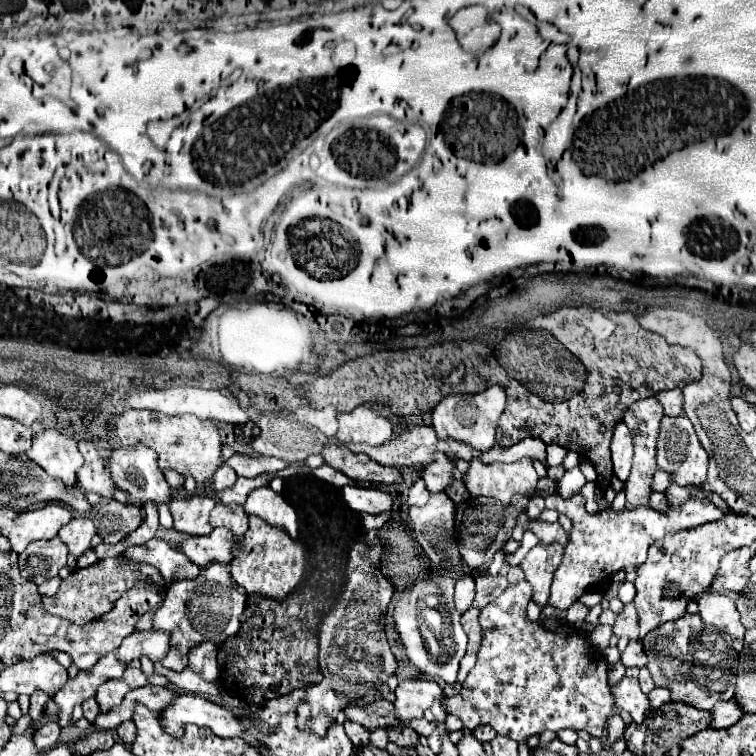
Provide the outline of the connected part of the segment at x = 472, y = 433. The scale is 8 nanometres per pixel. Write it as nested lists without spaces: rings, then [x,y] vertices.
[[[492,385],[476,395],[448,395],[432,411],[432,427],[440,439],[450,437],[454,441],[468,443],[476,451],[488,451],[496,445],[494,433],[498,419],[504,411],[504,405],[506,405],[506,393],[504,387],[500,385]]]

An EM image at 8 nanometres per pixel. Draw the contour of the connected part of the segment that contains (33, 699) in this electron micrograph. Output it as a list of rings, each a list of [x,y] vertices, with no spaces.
[[[36,691],[30,695],[30,717],[32,717],[32,721],[38,721],[44,715],[46,703],[48,703],[48,697],[42,691]]]

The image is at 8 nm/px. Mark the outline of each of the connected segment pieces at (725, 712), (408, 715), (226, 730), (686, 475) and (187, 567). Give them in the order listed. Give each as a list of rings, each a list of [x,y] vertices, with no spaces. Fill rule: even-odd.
[[[736,699],[716,703],[716,707],[712,709],[712,727],[714,729],[732,727],[736,721],[740,721],[742,715],[744,715],[744,711],[742,711],[742,707],[738,705]]]
[[[406,679],[394,689],[394,709],[398,721],[420,719],[422,713],[434,703],[434,699],[442,697],[442,689],[434,681],[412,681]]]
[[[180,693],[170,705],[166,705],[160,713],[160,725],[176,739],[184,735],[186,725],[208,727],[220,737],[238,737],[238,733],[244,733],[244,725],[230,709],[194,693]]]
[[[664,417],[664,425],[660,431],[660,443],[658,443],[658,467],[662,471],[668,471],[678,485],[692,485],[692,483],[704,483],[708,473],[708,453],[704,451],[702,443],[698,441],[698,435],[690,423],[688,417]]]
[[[150,539],[148,545],[128,547],[122,553],[126,559],[134,563],[148,563],[154,565],[160,575],[168,581],[180,581],[180,579],[194,579],[200,573],[200,567],[194,565],[190,559],[182,555],[182,551],[172,549],[162,539]]]

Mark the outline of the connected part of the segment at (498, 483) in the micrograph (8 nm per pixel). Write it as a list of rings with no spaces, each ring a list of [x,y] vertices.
[[[528,457],[516,463],[492,465],[484,465],[480,459],[474,459],[464,475],[464,483],[474,497],[496,497],[508,507],[514,493],[530,495],[536,489],[538,475],[532,467],[532,459]]]

